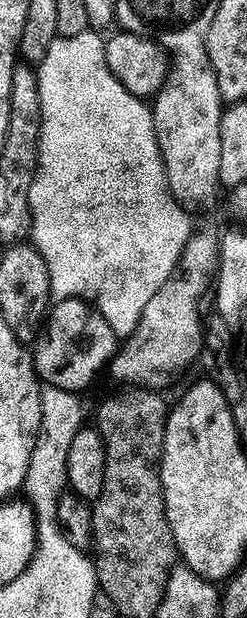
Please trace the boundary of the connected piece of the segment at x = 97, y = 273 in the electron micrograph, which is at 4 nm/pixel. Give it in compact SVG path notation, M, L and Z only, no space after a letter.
M90 28L79 32L79 36L56 37L47 48L47 56L43 56L43 60L36 67L37 87L39 88L39 108L41 109L41 139L37 145L37 169L33 175L33 183L29 189L29 211L33 217L33 228L31 231L32 245L36 246L37 250L43 256L43 260L47 264L47 272L49 273L49 288L54 299L60 300L63 298L83 298L86 302L92 304L101 315L107 320L107 324L113 329L113 333L118 339L124 340L131 337L135 332L135 328L139 324L139 318L143 316L143 310L147 308L147 304L151 301L151 296L155 296L159 292L159 288L163 288L163 284L168 278L174 277L175 271L178 269L181 253L183 252L190 234L194 233L195 226L189 223L190 211L182 206L177 201L177 197L169 191L169 181L165 175L165 162L161 159L161 149L157 143L155 136L155 128L153 127L153 111L142 99L136 98L131 92L127 92L127 88L123 86L111 72L111 68L107 68L107 60L105 59L105 38L98 31Z

